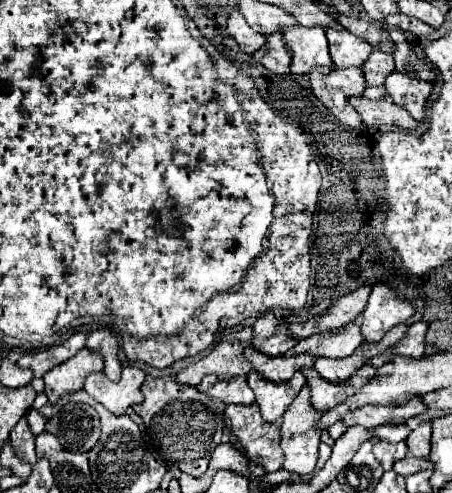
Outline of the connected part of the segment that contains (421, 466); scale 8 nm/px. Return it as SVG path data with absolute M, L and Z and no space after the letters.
M404 457L400 461L394 463L394 471L402 477L408 477L408 475L414 475L418 471L424 471L424 469L434 469L432 461L430 459L416 459L416 457Z

